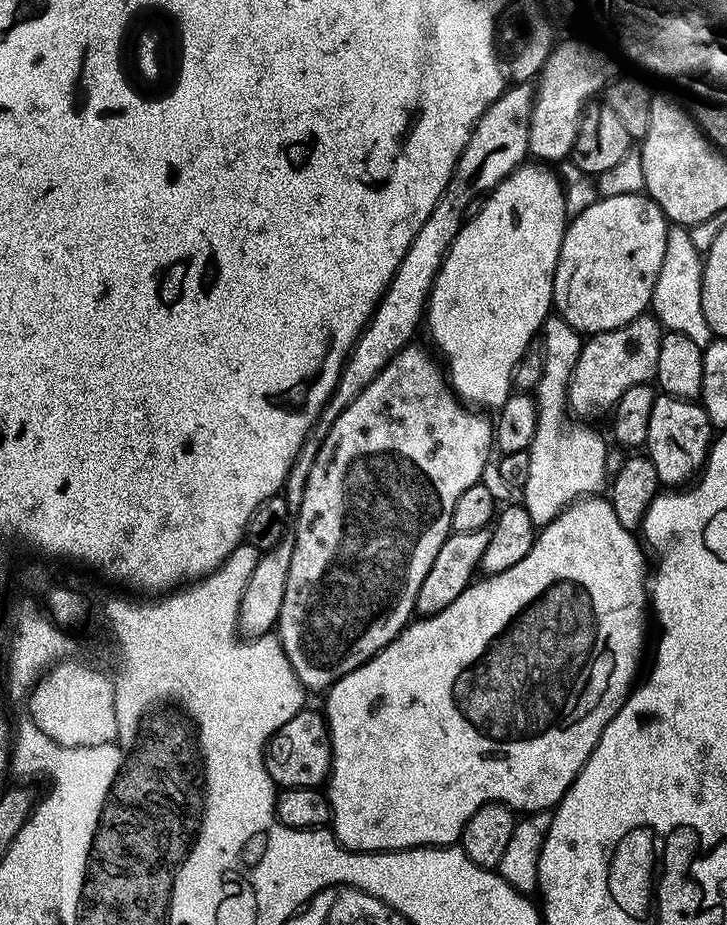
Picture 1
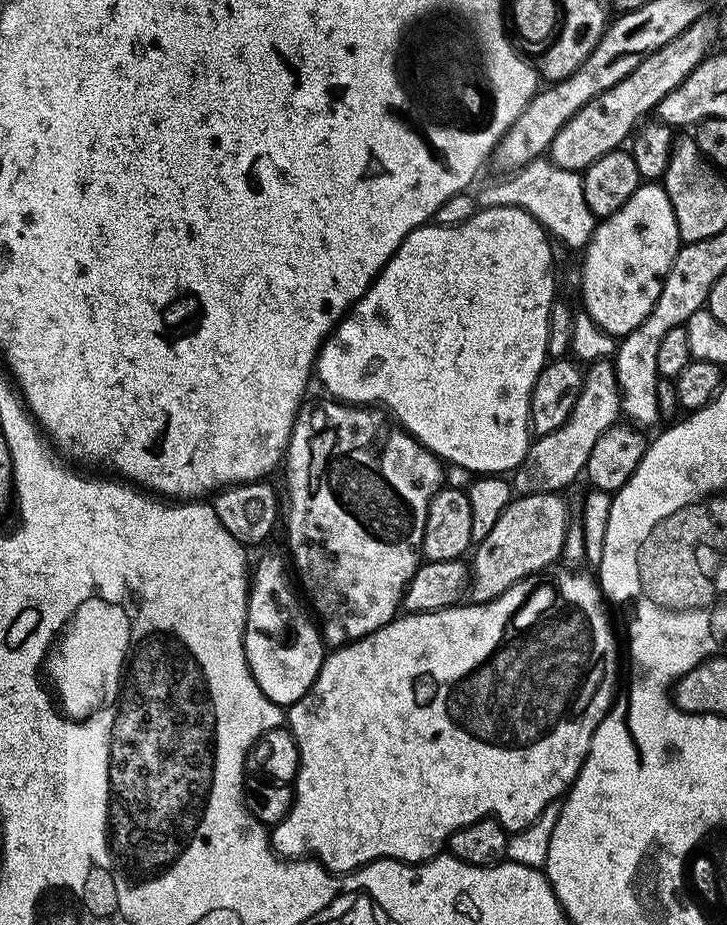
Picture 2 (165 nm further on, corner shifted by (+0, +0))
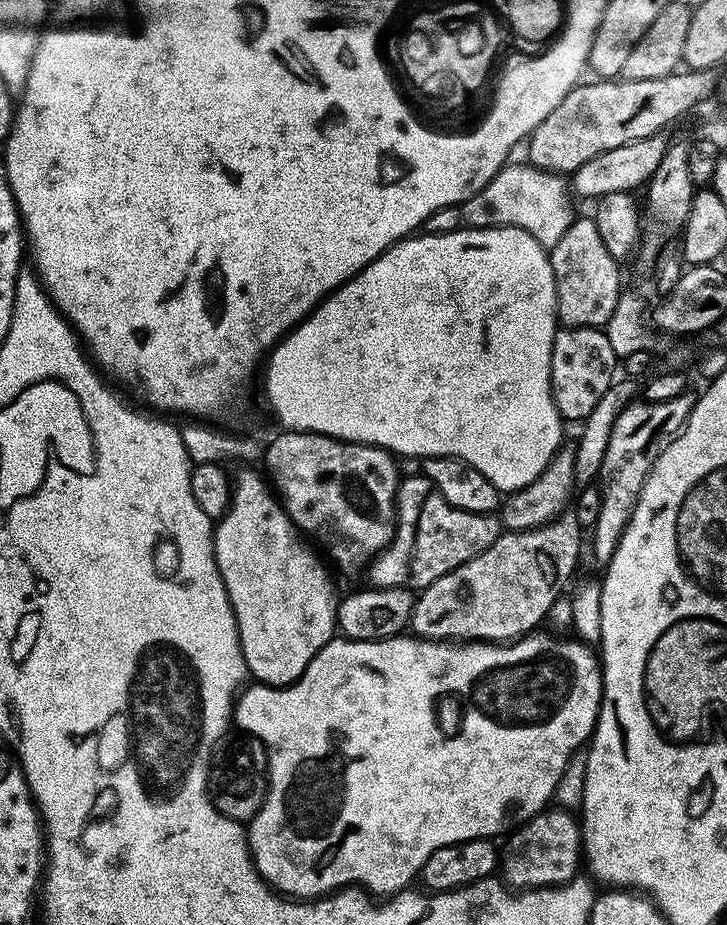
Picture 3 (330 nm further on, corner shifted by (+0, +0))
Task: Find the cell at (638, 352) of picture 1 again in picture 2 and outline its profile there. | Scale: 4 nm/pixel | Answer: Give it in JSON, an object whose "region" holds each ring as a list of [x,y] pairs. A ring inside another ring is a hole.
{"region":[[[611,359],[597,360],[589,363],[584,373],[584,385],[578,394],[578,402],[574,402],[574,410],[570,410],[570,418],[558,430],[545,436],[536,436],[531,441],[530,450],[526,454],[524,463],[514,473],[514,488],[517,493],[530,492],[560,492],[567,484],[572,484],[582,476],[587,466],[587,459],[598,438],[601,438],[608,428],[613,427],[621,419],[620,391],[615,378],[615,366]]]}

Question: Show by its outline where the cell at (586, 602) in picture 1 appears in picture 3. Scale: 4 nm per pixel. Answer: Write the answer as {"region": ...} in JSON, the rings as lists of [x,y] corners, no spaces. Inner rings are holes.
{"region":[[[412,634],[391,636],[385,640],[333,638],[326,646],[322,646],[322,650],[318,650],[318,654],[314,654],[310,666],[306,666],[303,674],[292,684],[285,684],[283,688],[276,688],[272,684],[256,682],[251,685],[253,688],[245,687],[234,701],[235,727],[238,726],[242,731],[248,732],[244,734],[251,738],[260,739],[268,755],[268,768],[266,771],[268,793],[258,810],[258,814],[246,828],[248,849],[252,852],[252,863],[255,864],[257,872],[260,873],[261,880],[275,889],[275,891],[301,902],[307,901],[309,898],[323,898],[349,886],[359,886],[363,891],[376,898],[391,898],[397,892],[405,891],[411,885],[408,883],[411,880],[415,881],[419,877],[420,871],[424,868],[426,858],[430,858],[430,854],[434,854],[434,850],[442,850],[442,846],[450,846],[467,840],[496,838],[499,832],[505,831],[504,833],[507,833],[509,830],[523,824],[530,817],[537,816],[540,812],[545,811],[556,795],[558,778],[562,778],[562,770],[566,770],[572,755],[581,751],[591,741],[592,731],[596,728],[596,719],[600,713],[600,698],[604,695],[604,678],[601,661],[598,659],[597,653],[589,645],[583,642],[559,644],[558,641],[551,640],[548,636],[536,635],[540,634],[529,634],[515,642],[449,642],[446,640],[425,640]]]}

